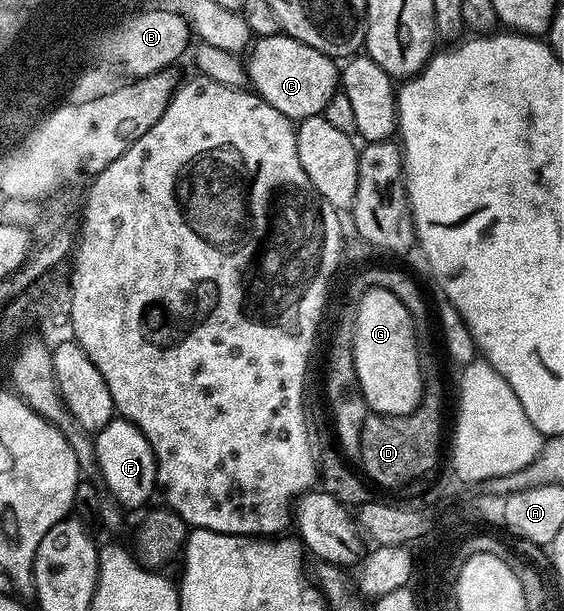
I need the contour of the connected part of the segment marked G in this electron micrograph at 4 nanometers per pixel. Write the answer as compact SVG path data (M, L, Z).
M385 289L366 291L358 303L353 353L358 383L373 414L405 417L419 409L424 400L423 377L419 370L421 350L416 343L410 312L402 307L400 300Z

